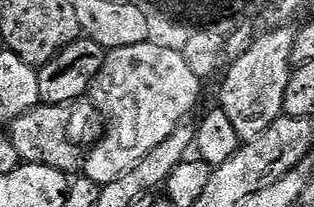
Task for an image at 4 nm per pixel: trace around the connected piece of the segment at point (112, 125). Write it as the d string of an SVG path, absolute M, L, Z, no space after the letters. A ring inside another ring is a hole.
M150 41L109 51L103 69L88 94L105 119L105 133L85 159L84 178L95 181L103 188L131 173L131 169L135 169L135 165L139 165L139 161L155 149L155 145L167 141L167 137L171 137L171 133L188 120L185 118L196 109L201 99L201 85L203 79L195 74L177 47L164 47L161 43Z

